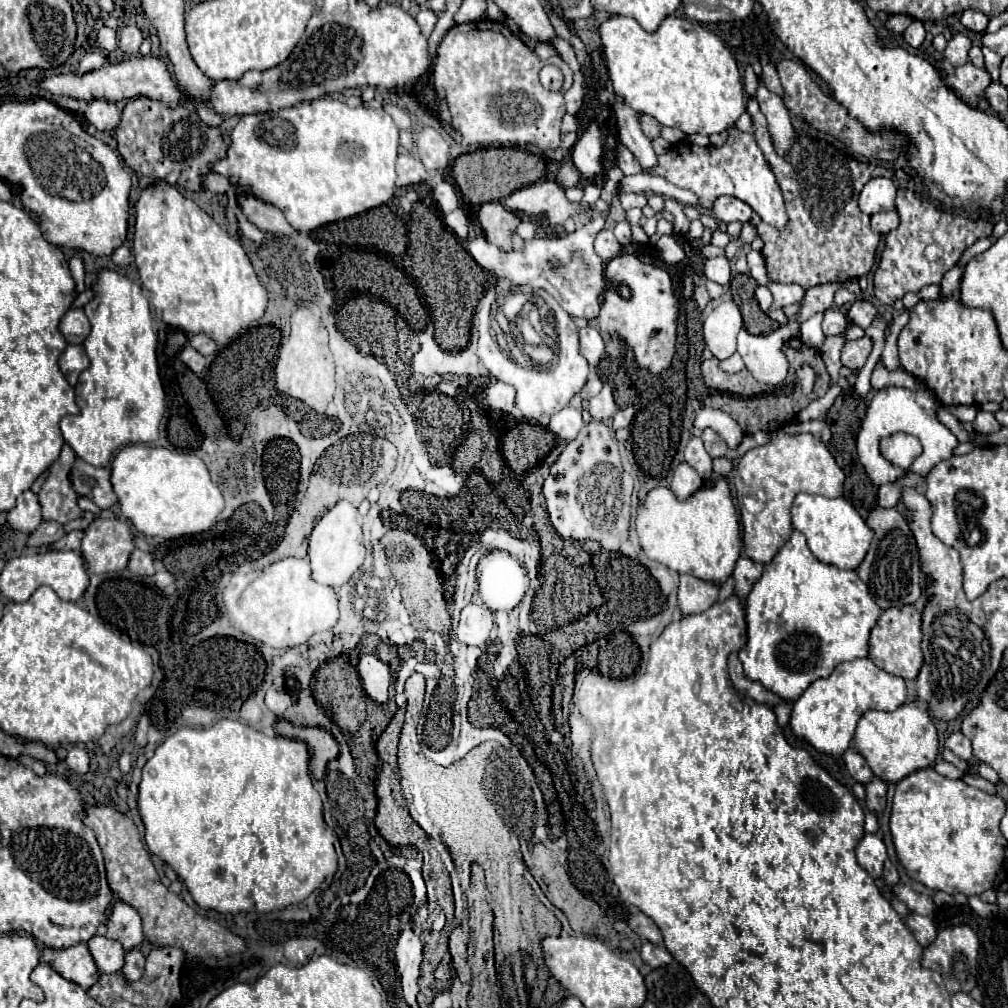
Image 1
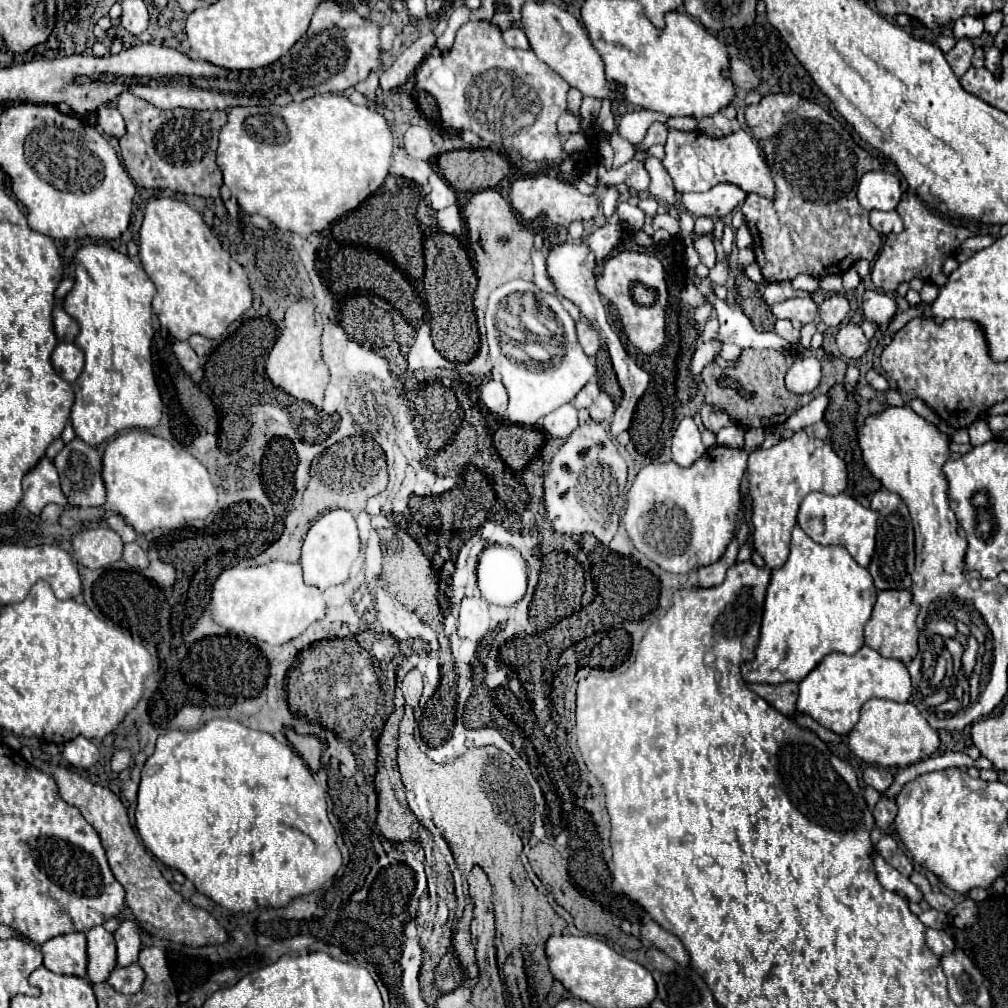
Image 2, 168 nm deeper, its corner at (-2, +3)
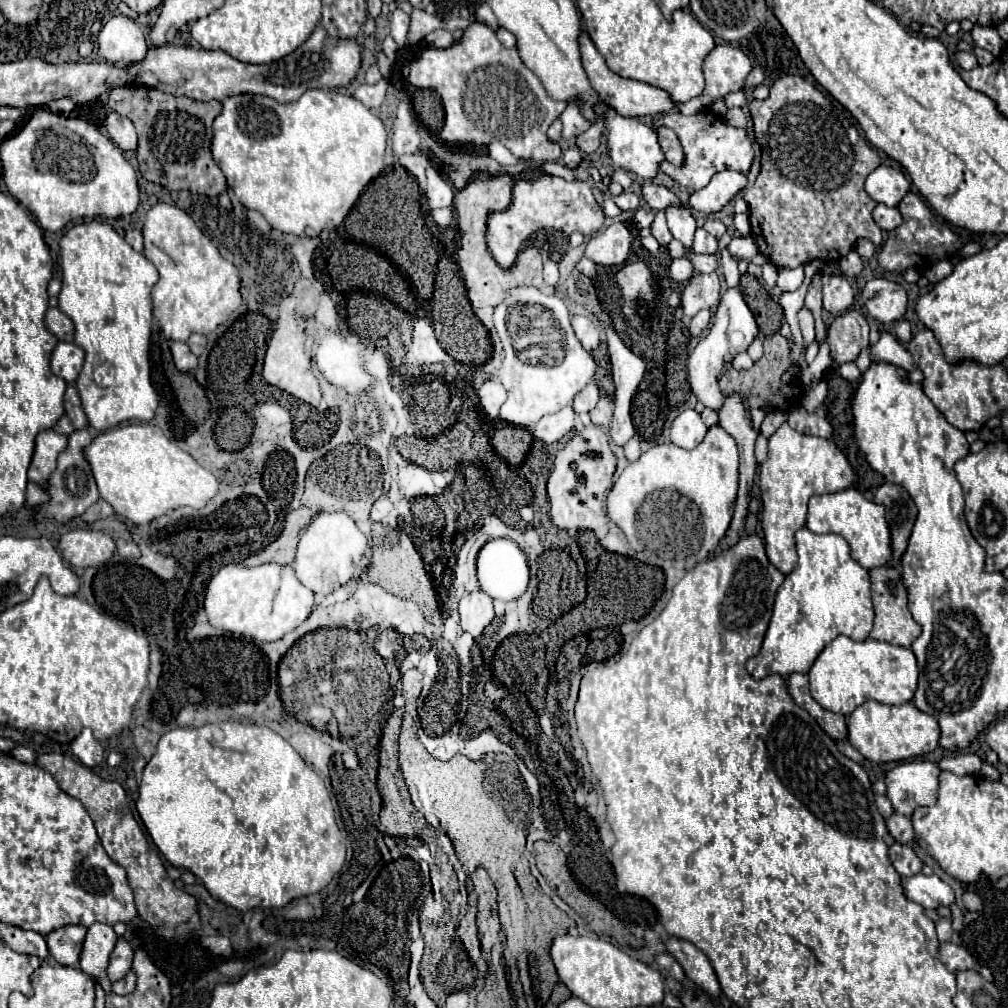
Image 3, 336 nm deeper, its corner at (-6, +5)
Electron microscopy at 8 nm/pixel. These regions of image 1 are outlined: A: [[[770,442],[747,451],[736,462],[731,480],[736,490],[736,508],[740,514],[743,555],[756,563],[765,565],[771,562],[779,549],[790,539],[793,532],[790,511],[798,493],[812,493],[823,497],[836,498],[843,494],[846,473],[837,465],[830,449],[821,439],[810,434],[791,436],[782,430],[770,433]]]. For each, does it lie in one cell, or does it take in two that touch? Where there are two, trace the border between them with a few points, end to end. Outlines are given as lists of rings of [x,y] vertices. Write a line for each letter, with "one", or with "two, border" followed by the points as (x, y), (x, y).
A: one

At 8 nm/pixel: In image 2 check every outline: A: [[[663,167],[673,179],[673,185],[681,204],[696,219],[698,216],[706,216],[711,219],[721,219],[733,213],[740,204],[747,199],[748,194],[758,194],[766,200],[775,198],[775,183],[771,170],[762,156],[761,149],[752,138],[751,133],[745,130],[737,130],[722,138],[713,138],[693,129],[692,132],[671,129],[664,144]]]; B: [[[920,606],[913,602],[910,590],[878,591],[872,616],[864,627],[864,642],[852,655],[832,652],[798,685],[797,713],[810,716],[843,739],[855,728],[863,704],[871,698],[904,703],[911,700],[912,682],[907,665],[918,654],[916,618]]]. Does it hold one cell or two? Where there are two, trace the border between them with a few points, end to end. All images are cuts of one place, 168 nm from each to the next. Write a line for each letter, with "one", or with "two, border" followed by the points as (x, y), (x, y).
A: two, border (747, 194), (738, 185), (725, 181), (717, 183), (705, 191), (685, 191), (678, 196)
B: two, border (865, 645), (872, 647), (883, 656), (899, 659), (906, 665)

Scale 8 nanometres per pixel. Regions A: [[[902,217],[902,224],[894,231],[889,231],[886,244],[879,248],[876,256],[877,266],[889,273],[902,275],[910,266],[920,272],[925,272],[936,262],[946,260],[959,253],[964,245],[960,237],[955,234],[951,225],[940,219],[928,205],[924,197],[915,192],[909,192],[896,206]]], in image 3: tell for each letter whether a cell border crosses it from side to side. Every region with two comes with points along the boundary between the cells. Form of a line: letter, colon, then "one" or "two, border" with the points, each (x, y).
A: one

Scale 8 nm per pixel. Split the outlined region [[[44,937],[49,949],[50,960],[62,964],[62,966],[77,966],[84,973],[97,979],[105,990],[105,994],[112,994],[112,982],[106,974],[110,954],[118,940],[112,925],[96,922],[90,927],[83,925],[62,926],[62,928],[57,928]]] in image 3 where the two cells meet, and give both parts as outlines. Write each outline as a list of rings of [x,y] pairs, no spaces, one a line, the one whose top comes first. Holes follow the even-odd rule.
[[[96,922],[87,927],[87,935],[77,965],[84,973],[97,979],[107,995],[112,994],[112,982],[107,978],[106,970],[117,940],[118,936],[112,925]]]
[[[83,925],[62,926],[46,934],[50,960],[62,966],[76,967],[86,935],[87,927]]]

